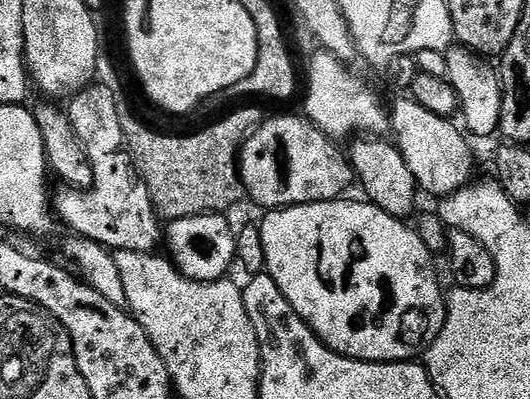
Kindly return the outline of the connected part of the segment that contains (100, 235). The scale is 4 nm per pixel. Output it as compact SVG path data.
M96 83L90 84L88 89L82 89L80 93L71 98L71 116L73 126L79 135L79 139L90 146L97 145L102 141L109 145L106 149L93 149L93 187L92 189L71 189L61 187L61 190L54 192L51 197L51 208L56 220L61 221L69 228L70 234L78 237L86 237L95 243L104 245L110 251L122 249L123 251L152 253L157 249L156 245L163 241L163 221L153 205L151 195L139 175L139 171L133 165L133 156L125 146L125 132L119 123L115 93L107 87Z

